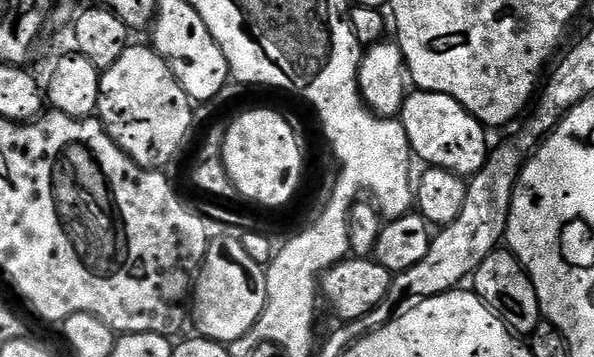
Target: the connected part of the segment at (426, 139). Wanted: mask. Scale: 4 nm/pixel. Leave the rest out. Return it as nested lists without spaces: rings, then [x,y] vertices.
[[[425,89],[409,92],[400,108],[398,120],[406,131],[408,146],[419,160],[421,157],[425,161],[425,166],[445,169],[468,179],[486,163],[490,144],[484,138],[485,126],[474,119],[458,99],[450,99],[450,95]]]

